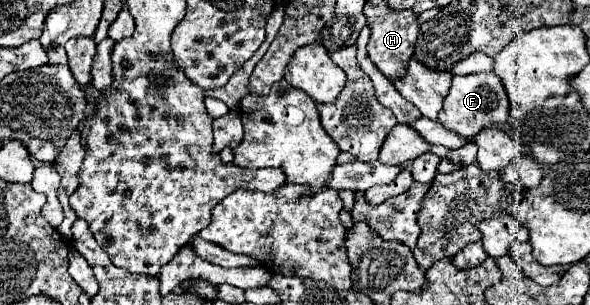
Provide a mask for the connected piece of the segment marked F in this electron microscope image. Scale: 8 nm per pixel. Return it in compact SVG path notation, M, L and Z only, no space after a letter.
M465 74L465 76L453 76L451 90L443 102L443 110L439 112L439 122L461 134L463 138L473 138L479 130L489 126L499 126L507 122L509 118L509 98L503 82L491 74Z

